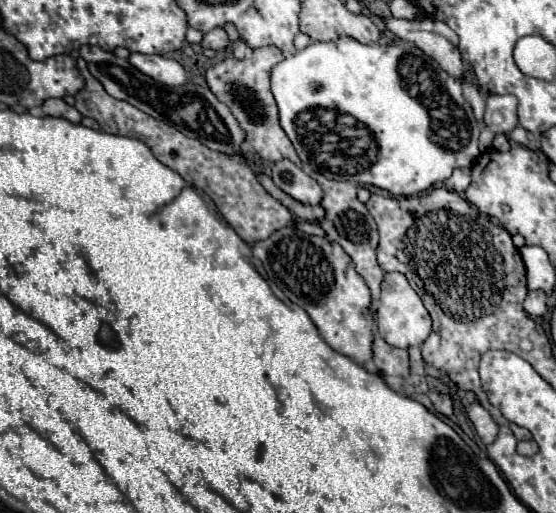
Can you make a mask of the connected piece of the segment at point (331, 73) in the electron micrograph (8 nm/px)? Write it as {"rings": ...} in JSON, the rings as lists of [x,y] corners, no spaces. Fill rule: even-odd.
{"rings":[[[341,37],[337,41],[327,41],[327,43],[311,43],[309,47],[297,51],[293,57],[283,59],[279,65],[273,67],[271,71],[271,91],[275,95],[275,101],[279,105],[279,121],[283,131],[287,133],[287,137],[291,139],[297,155],[303,161],[303,167],[311,167],[313,171],[323,173],[327,179],[335,179],[335,181],[353,181],[357,185],[373,185],[379,189],[389,191],[391,195],[415,195],[421,191],[427,191],[429,187],[433,187],[437,181],[445,181],[447,177],[451,177],[451,171],[455,167],[467,169],[471,165],[475,165],[475,161],[479,159],[481,151],[477,147],[479,141],[479,125],[473,117],[473,109],[469,105],[469,101],[463,97],[463,85],[459,79],[453,79],[451,75],[447,75],[435,59],[427,57],[423,51],[419,51],[417,47],[389,47],[389,45],[361,45],[355,39],[349,37]]]}

